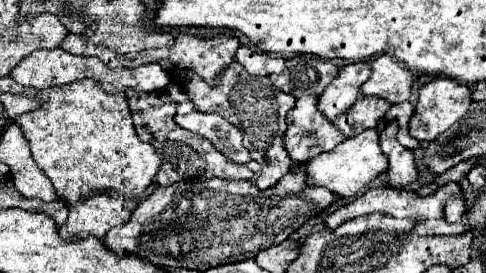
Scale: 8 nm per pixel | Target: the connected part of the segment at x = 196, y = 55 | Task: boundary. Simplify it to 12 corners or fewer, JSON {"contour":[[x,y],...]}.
{"contour":[[180,32],[170,48],[148,50],[208,84],[232,62],[236,36]]}

